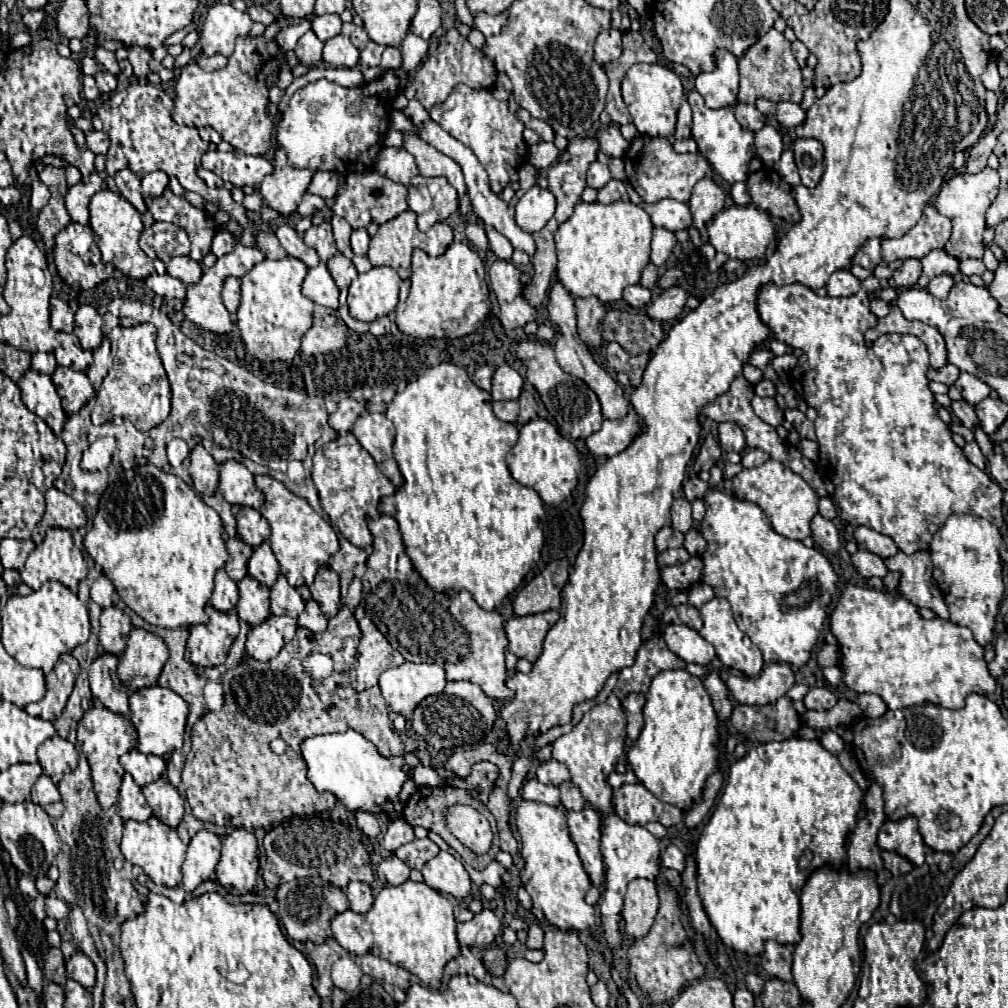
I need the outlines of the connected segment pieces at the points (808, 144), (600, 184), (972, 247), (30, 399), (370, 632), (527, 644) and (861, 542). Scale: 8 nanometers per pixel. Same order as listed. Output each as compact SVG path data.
M797 139L793 143L793 155L801 183L805 187L815 187L823 175L823 145L817 139Z
M595 161L589 171L587 171L587 185L593 187L593 189L603 189L607 183L611 181L611 173L609 173L609 167Z
M985 167L977 175L955 175L951 181L947 181L937 199L935 207L939 213L951 219L953 223L953 235L945 245L945 251L957 259L981 259L983 257L983 231L985 231L985 213L993 199L997 197L999 189L999 173L991 167Z
M27 369L19 379L19 387L27 409L39 415L53 429L53 433L59 435L67 415L61 407L61 399L55 391L51 375L39 373L35 369Z
M363 609L355 611L355 617L361 627L361 641L357 647L357 665L355 665L355 675L353 675L353 687L357 691L365 691L373 685L377 685L379 675L385 669L399 667L405 663L403 655L395 651L389 641L379 633L379 629L373 625L373 621L365 615Z
M545 611L537 615L525 615L525 617L511 617L505 623L505 633L509 639L509 651L527 661L535 661L541 655L543 639L547 631L555 625L559 619L557 611Z
M857 527L855 529L855 541L857 541L859 549L867 549L867 551L879 555L881 559L887 559L899 551L891 537L877 533L871 527Z

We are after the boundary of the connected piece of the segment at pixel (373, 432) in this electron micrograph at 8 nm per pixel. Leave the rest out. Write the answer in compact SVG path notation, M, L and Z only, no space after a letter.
M367 413L361 415L353 427L353 435L357 441L371 453L377 467L383 475L395 485L403 485L403 475L393 459L393 441L395 441L395 427L383 413Z

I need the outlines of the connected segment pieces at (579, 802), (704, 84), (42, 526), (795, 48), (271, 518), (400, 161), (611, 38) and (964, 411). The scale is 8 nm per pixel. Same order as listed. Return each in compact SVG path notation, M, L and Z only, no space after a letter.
M571 781L561 783L559 791L561 791L561 803L567 811L581 811L585 807L585 799L583 799L581 791Z
M717 51L717 69L697 75L695 89L705 99L709 109L721 109L737 103L739 71L737 59L729 51Z
M51 487L45 493L45 503L47 503L45 515L37 525L39 533L45 533L49 527L63 527L63 529L71 531L71 529L83 527L87 523L85 513L79 507L79 503L55 487Z
M795 39L795 41L791 43L791 51L793 51L799 67L805 67L805 61L807 61L807 57L809 57L809 49L807 49L799 39Z
M257 475L255 485L265 495L265 503L261 505L259 511L271 527L269 543L281 565L281 573L287 577L287 581L293 587L299 587L297 591L303 600L309 601L312 599L309 588L301 587L301 585L311 585L317 569L327 565L329 557L339 551L337 535L331 529L331 525L321 515L317 515L309 507L309 503L305 503L305 499L293 495L289 489L283 487L283 483L279 483L267 475Z
M383 147L381 155L377 157L375 171L379 171L381 175L385 175L397 183L403 183L403 185L407 185L409 179L419 173L413 155L409 155L403 147L399 147L399 149Z
M617 29L603 31L595 41L595 61L603 67L621 57L621 33Z
M961 399L961 401L953 401L951 411L953 411L953 415L957 415L957 417L961 419L961 423L963 423L967 429L979 427L979 419L977 419L973 407L971 407L967 401L963 401L963 399Z

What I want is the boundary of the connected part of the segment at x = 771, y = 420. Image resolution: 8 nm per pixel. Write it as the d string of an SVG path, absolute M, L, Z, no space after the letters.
M755 395L755 397L751 399L751 407L753 407L755 415L757 415L757 417L761 417L765 423L769 423L769 425L773 425L773 427L781 425L783 415L781 415L781 411L779 411L779 407L777 407L775 399Z

